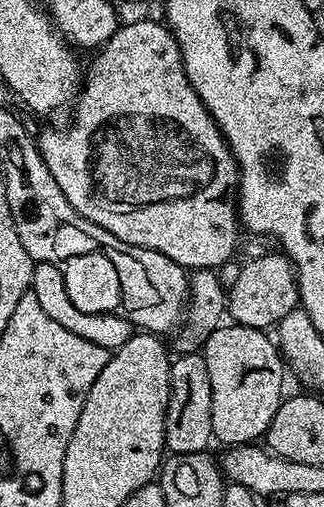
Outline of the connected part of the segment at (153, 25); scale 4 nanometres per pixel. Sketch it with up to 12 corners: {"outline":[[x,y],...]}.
{"outline":[[168,24],[96,50],[37,148],[67,203],[187,271],[237,161]]}

